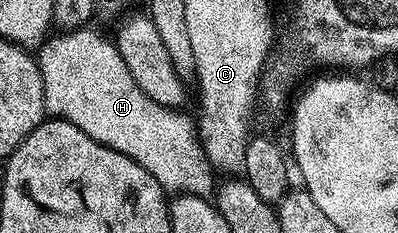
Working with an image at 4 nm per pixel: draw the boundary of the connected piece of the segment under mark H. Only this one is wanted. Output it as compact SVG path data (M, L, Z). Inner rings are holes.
M91 27L56 31L56 36L48 35L38 46L37 59L41 70L41 86L45 90L46 115L73 122L73 126L77 126L77 130L85 130L89 138L133 158L133 162L157 178L164 193L210 197L217 187L217 174L199 141L196 121L192 117L190 120L186 111L169 108L149 98L149 94L137 86L133 74L129 74L129 66L125 66L125 58L121 58L114 39L110 35L102 36Z

